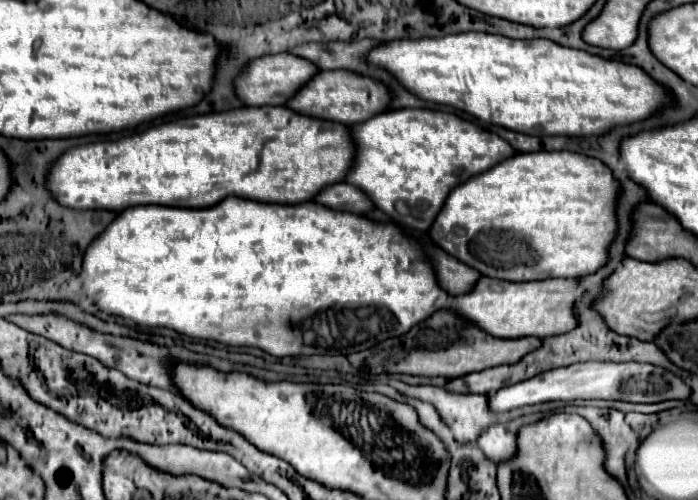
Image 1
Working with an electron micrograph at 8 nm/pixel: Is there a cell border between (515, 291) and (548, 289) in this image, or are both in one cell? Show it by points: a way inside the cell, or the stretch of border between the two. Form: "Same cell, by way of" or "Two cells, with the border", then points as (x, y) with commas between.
Same cell, by way of (532, 292)

